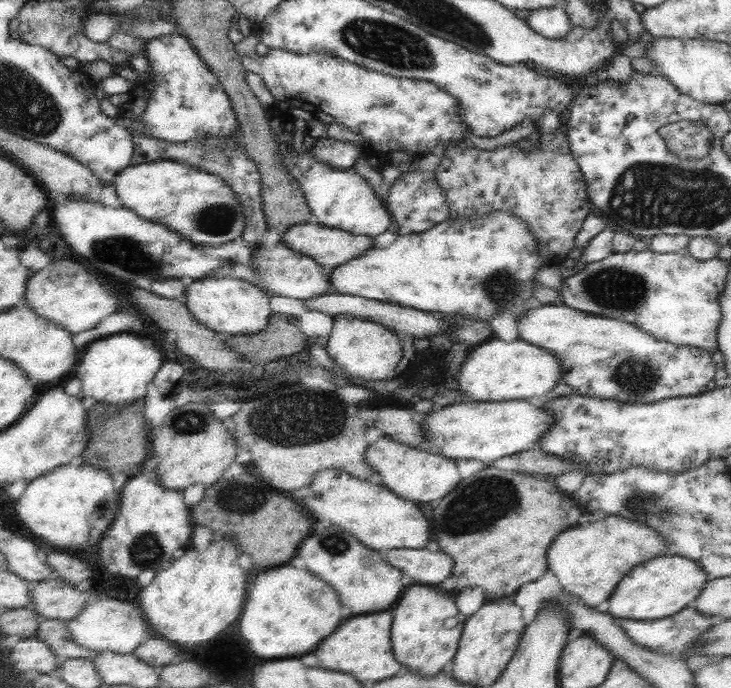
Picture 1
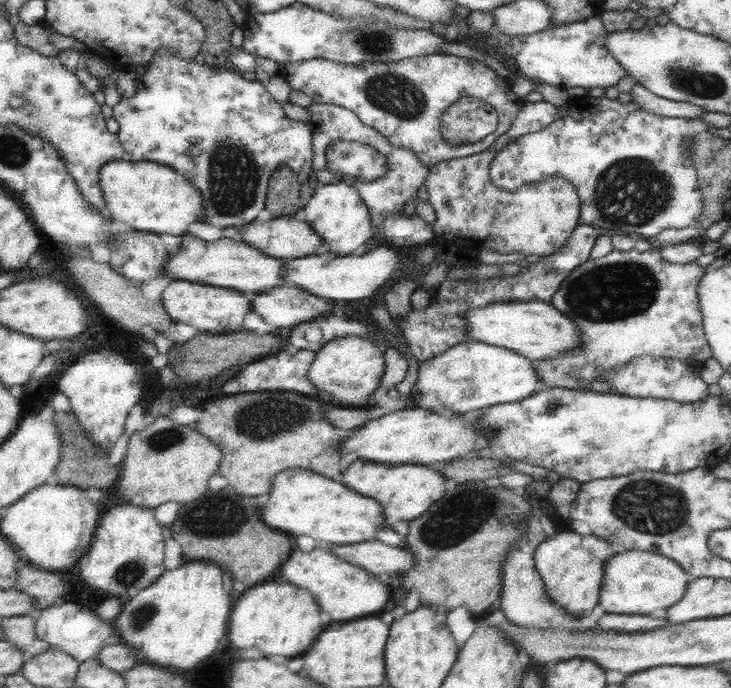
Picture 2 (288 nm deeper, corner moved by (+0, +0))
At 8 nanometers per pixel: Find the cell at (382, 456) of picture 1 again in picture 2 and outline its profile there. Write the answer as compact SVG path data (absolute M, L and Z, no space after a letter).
M365 460L351 462L343 472L339 472L337 480L361 496L373 498L381 506L383 528L389 528L393 522L399 522L399 520L411 522L423 516L433 506L433 502L441 498L441 494L445 492L445 482L447 482L445 476L437 472L433 466L413 466L413 464L389 466L389 464L377 464L377 462L365 462Z

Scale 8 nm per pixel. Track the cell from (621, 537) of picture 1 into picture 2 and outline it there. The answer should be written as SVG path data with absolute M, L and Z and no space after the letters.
M571 530L571 532L559 532L555 536L549 536L545 542L541 542L535 548L535 554L533 554L535 572L539 574L541 584L545 588L545 596L553 606L561 608L561 612L575 616L577 620L587 618L591 610L597 608L605 562L611 556L615 556L611 550L607 550L607 544L609 542L593 534L579 536Z

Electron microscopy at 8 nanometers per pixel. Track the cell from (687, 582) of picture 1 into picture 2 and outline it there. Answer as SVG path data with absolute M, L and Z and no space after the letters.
M653 552L615 554L605 562L597 608L593 608L593 612L587 618L581 618L579 624L583 628L595 628L595 622L605 612L619 614L619 616L635 616L635 614L649 616L655 610L669 610L673 604L677 604L683 598L687 584L689 578L681 570L681 566L665 556Z

